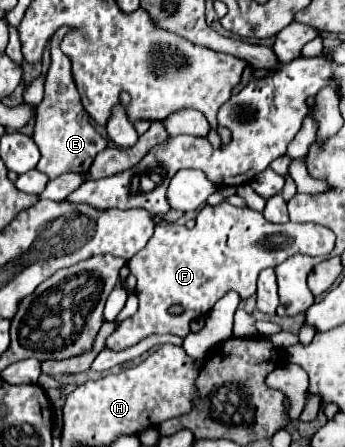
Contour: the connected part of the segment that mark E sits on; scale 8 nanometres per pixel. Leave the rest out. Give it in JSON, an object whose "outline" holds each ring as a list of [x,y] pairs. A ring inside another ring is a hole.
{"outline":[[[62,25],[50,41],[50,53],[52,53],[52,65],[48,69],[46,81],[44,81],[44,99],[38,107],[38,117],[34,125],[34,141],[40,149],[40,163],[38,171],[48,175],[48,179],[54,179],[62,173],[80,173],[86,175],[94,157],[106,149],[108,141],[98,135],[98,131],[92,127],[88,113],[84,111],[80,103],[78,89],[72,79],[72,67],[70,59],[60,51],[60,41],[70,29]]]}

